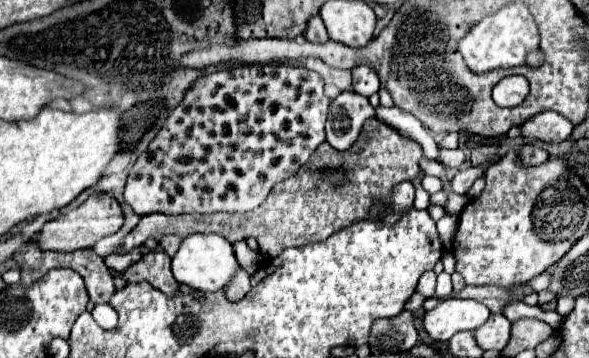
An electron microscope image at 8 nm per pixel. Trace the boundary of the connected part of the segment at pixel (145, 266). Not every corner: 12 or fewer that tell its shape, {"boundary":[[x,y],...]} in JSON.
{"boundary":[[149,251],[123,271],[127,283],[147,281],[165,295],[177,295],[171,257]]}

